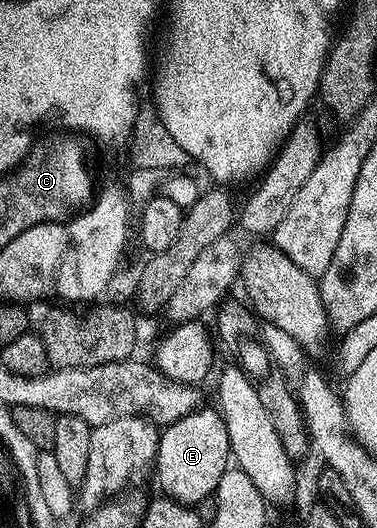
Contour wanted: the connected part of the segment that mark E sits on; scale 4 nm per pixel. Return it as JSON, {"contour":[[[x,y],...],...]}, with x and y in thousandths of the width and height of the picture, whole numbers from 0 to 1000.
{"contour":[[[525,775],[491,786],[485,792],[440,807],[422,824],[422,860],[411,871],[416,884],[416,907],[446,943],[462,945],[469,953],[520,956],[541,945],[557,943],[573,932],[592,896],[610,890],[613,856],[607,850],[607,822],[597,803],[594,784],[584,777],[541,778]]]}

